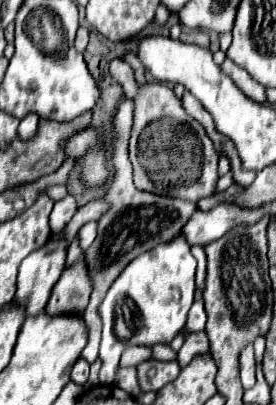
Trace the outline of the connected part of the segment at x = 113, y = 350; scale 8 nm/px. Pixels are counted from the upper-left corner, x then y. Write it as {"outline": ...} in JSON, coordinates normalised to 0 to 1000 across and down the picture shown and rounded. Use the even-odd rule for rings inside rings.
{"outline":[[[638,583],[609,602],[565,607],[551,622],[522,622],[486,637],[442,677],[413,691],[399,716],[384,721],[377,746],[362,751],[370,785],[370,844],[362,844],[362,948],[399,948],[413,938],[413,919],[428,914],[435,879],[464,849],[493,854],[558,854],[558,849],[616,849],[630,830],[667,810],[681,765],[703,746],[703,677],[710,677],[710,637],[688,627],[688,602],[667,583]],[[420,785],[449,785],[471,835],[442,840],[413,825]]]}

